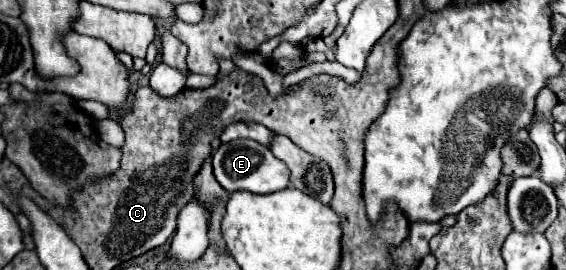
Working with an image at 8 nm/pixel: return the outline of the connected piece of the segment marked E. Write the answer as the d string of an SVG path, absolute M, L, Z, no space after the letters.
M236 139L230 143L222 143L218 147L218 151L212 155L212 163L214 163L214 175L216 175L218 183L228 193L236 193L236 191L274 193L274 191L286 189L290 183L288 167L280 159L276 159L268 147L264 147L252 139Z

